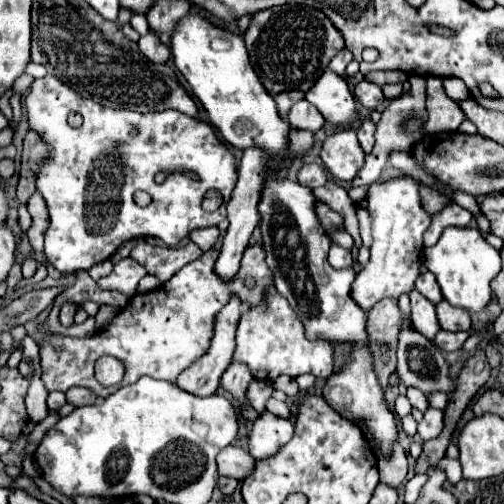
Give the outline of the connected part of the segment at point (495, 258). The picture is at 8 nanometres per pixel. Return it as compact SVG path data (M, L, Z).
M447 227L433 247L423 249L423 265L437 277L443 297L467 311L481 311L491 301L491 279L501 271L499 251L493 249L479 229Z

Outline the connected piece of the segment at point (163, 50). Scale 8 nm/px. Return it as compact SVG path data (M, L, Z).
M147 33L139 39L139 51L151 61L151 63L165 63L171 55L171 49L167 45L163 45L159 41L159 37L155 37L153 33Z

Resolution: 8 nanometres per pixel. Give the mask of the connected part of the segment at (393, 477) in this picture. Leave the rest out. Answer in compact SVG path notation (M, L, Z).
M395 445L393 455L389 457L378 455L377 457L380 482L397 489L407 475L407 455L405 455L405 451L399 445Z

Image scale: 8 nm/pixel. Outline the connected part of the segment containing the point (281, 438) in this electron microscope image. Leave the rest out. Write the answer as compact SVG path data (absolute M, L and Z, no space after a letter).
M269 411L259 413L249 433L249 453L255 459L273 457L293 437L293 423Z

